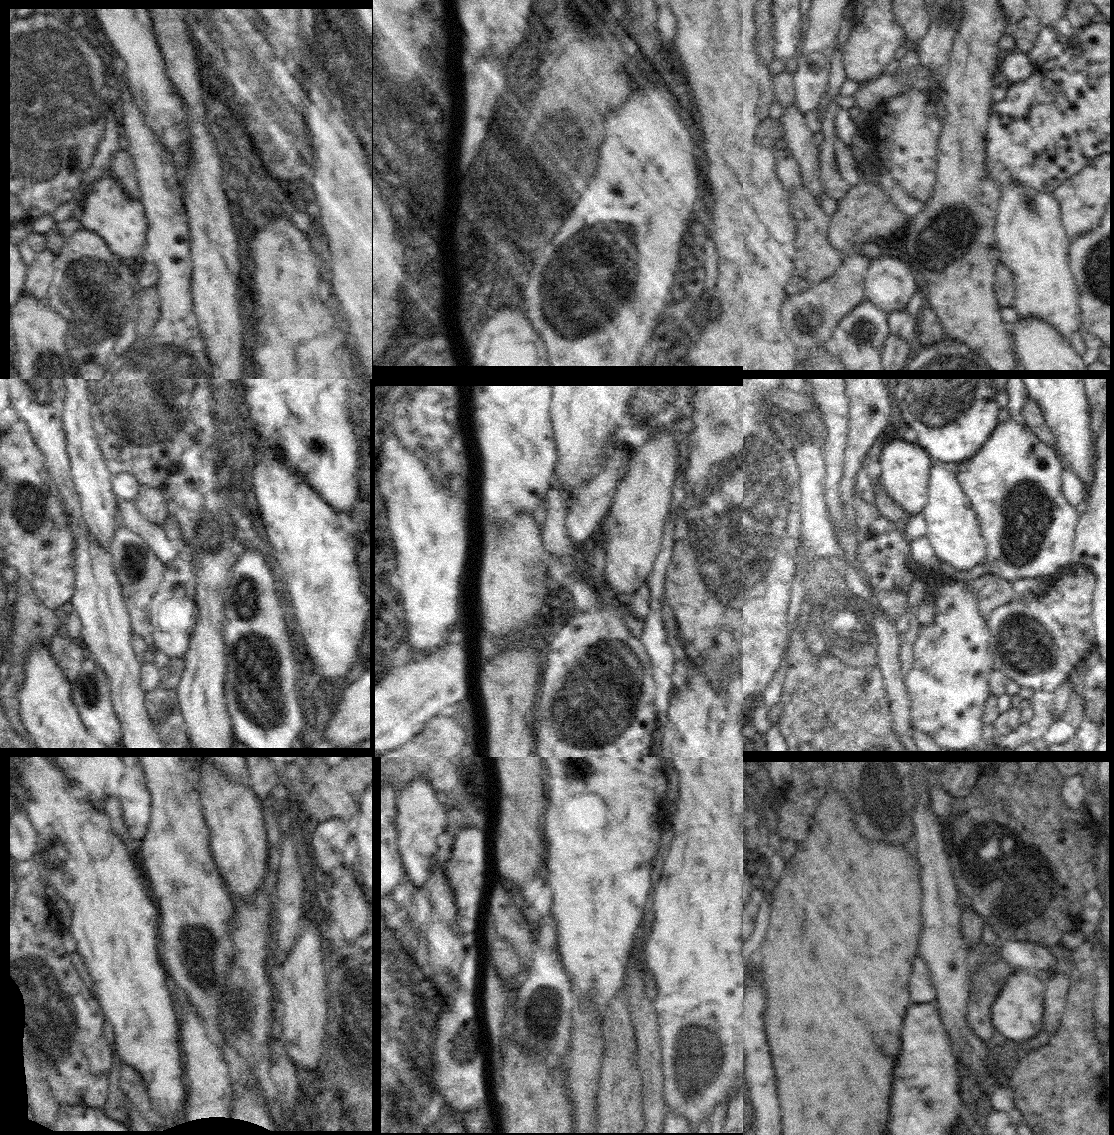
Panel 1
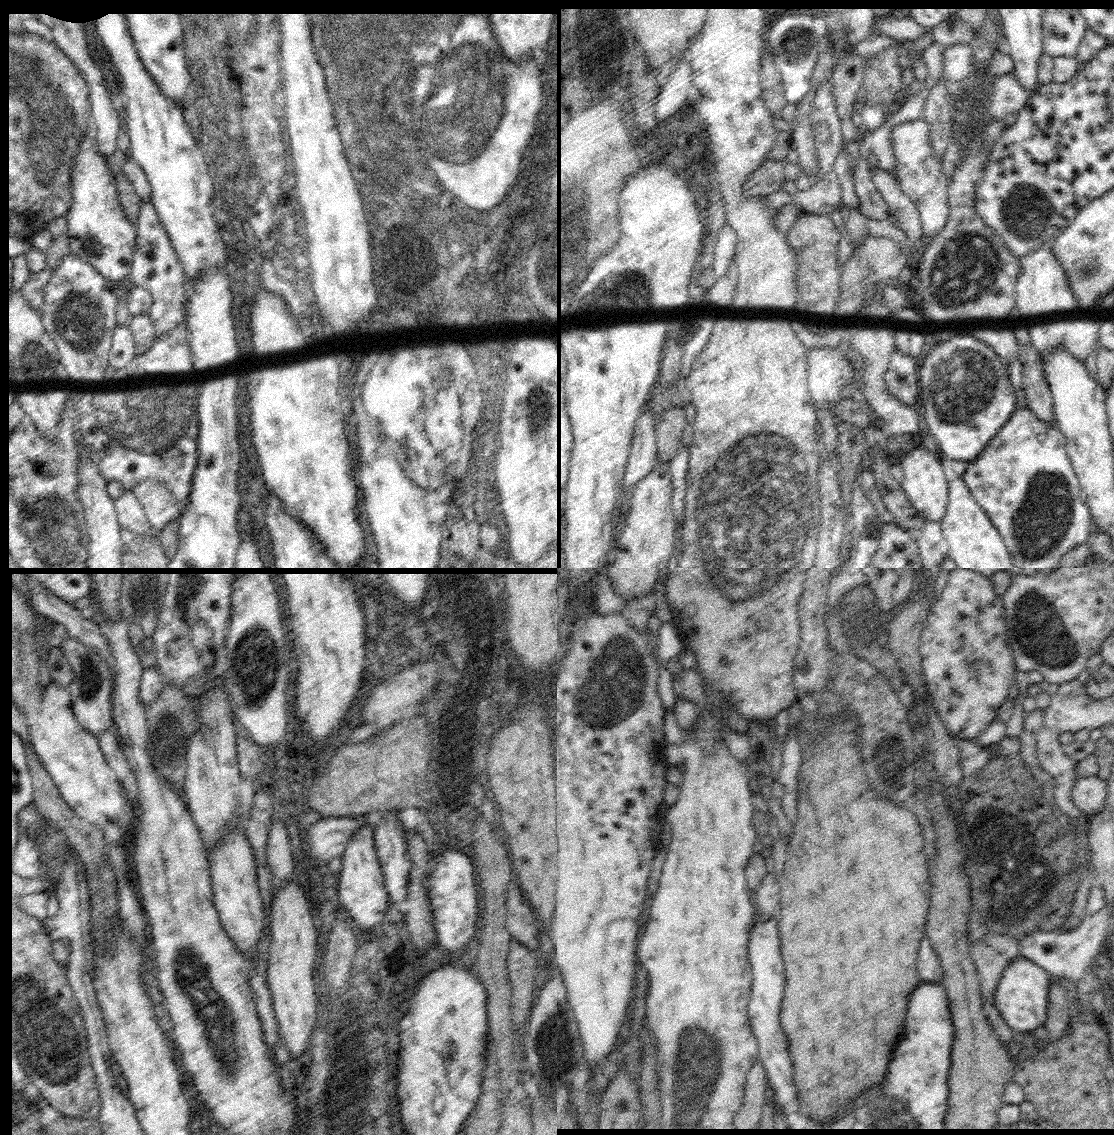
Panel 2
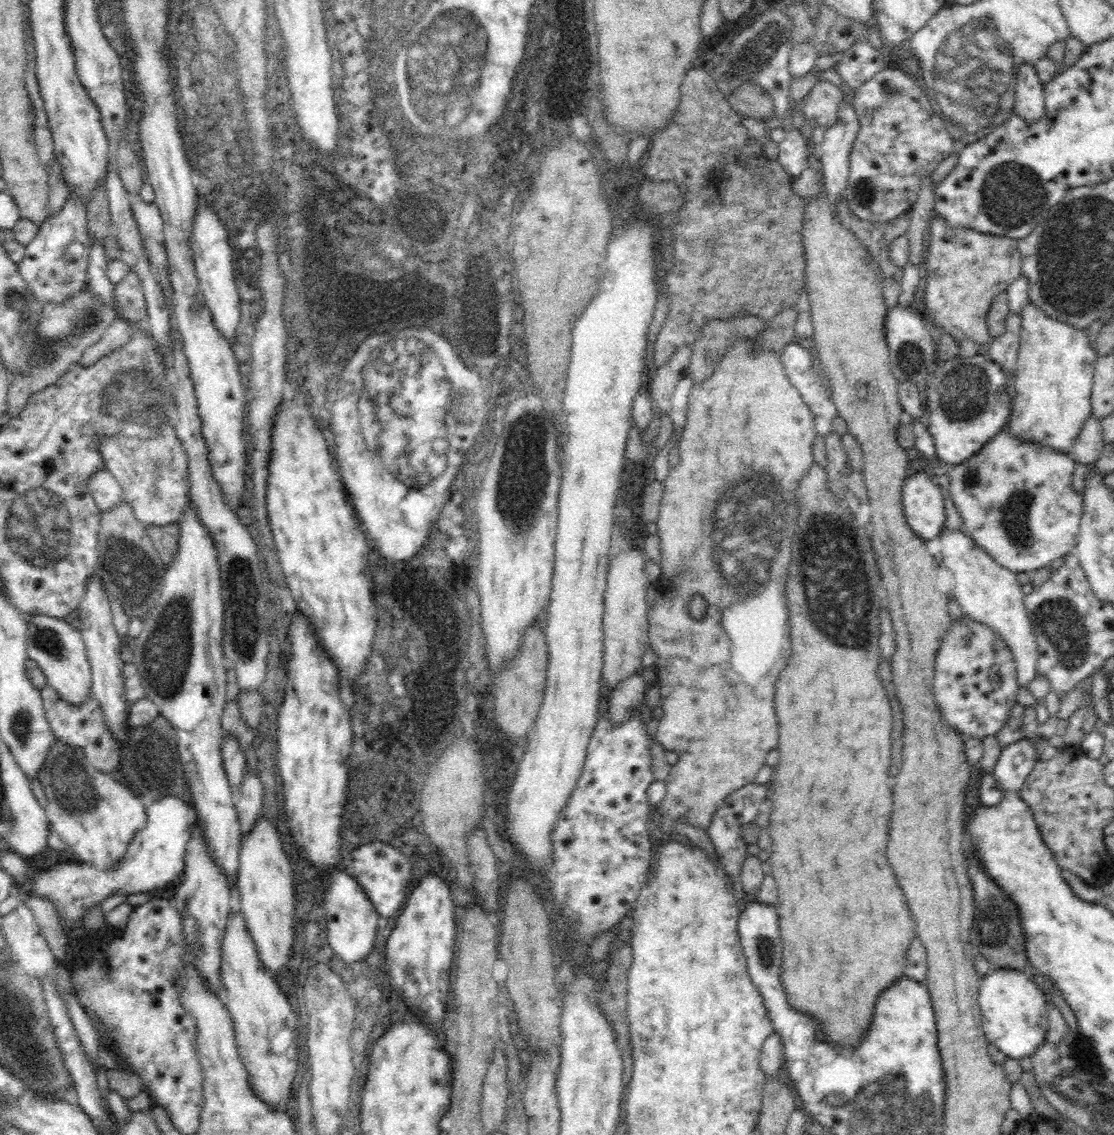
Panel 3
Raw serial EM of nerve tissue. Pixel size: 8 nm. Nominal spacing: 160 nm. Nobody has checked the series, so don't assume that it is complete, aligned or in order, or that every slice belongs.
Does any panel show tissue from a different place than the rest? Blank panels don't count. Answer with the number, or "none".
none

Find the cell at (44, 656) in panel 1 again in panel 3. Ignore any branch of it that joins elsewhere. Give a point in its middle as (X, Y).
(97, 817)

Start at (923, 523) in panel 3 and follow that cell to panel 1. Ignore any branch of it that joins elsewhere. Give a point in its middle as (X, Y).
(906, 466)

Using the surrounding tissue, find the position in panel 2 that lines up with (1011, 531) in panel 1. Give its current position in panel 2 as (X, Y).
(1027, 531)

